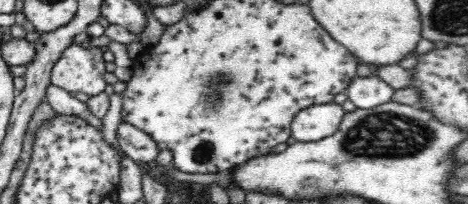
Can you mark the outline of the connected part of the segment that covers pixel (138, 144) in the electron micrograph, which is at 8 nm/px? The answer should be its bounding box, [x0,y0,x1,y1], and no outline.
[117,122,160,162]

